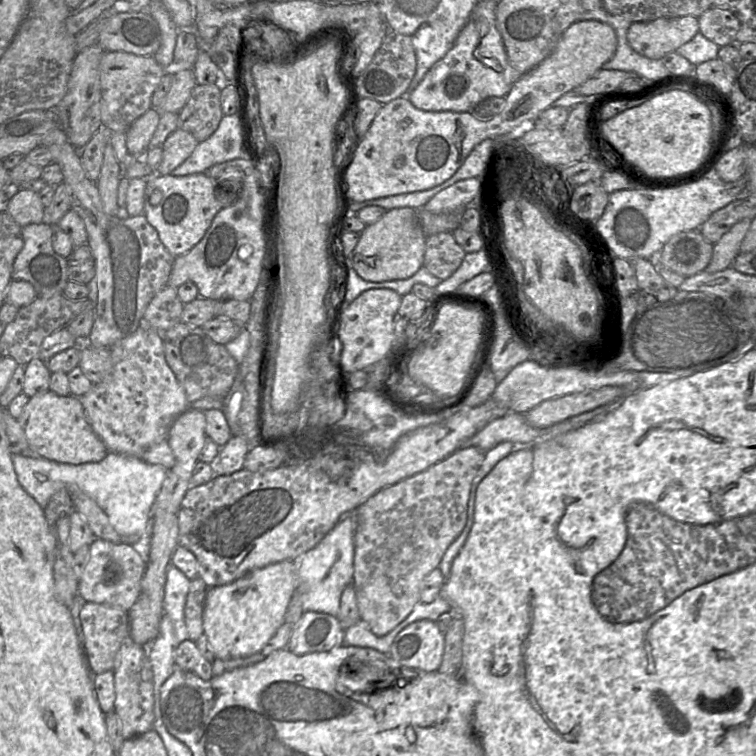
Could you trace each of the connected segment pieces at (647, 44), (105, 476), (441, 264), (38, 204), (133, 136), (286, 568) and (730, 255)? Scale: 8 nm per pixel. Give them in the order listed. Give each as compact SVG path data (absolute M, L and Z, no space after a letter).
M695 16L657 18L647 22L634 22L628 29L627 40L639 54L661 60L666 54L675 52L699 32L699 21Z
M108 452L106 457L103 460L101 460L100 462L90 462L90 463L84 463L84 464L79 464L79 465L58 463L55 461L44 459L42 457L26 457L26 456L15 455L15 454L13 454L12 460L13 460L13 466L14 466L16 475L17 475L17 479L18 479L20 485L24 488L24 490L30 496L32 496L36 500L36 502L42 507L42 509L44 509L46 507L51 496L64 487L68 488L71 493L83 492L83 493L87 494L89 497L91 497L99 505L99 507L104 511L104 513L108 516L108 520L109 520L110 524L113 526L115 531L121 536L122 541L132 545L132 544L136 543L140 539L140 537L149 535L149 542L150 542L151 520L152 520L152 516L153 516L153 512L154 512L154 502L155 502L157 494L159 493L159 491L162 487L162 484L167 476L167 471L168 471L164 466L162 466L160 464L150 464L137 457L126 456L126 455L118 454L115 452Z
M440 232L426 237L423 266L435 277L446 280L458 269L465 255L452 232Z
M28 189L19 190L10 200L7 212L20 227L46 220L46 208L39 194Z
M152 107L135 120L126 132L127 149L133 159L144 157L160 121L160 116L161 113Z
M288 560L257 569L230 584L209 588L203 629L215 659L243 658L260 652L285 622L285 613L297 585L297 561Z
M745 218L734 224L731 229L713 245L712 258L705 271L714 273L732 266L736 256L740 253L741 243L751 226L751 222L752 219Z

